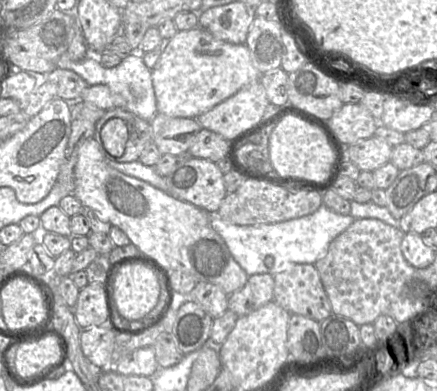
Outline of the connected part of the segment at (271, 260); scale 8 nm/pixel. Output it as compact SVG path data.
M322 204L312 214L284 222L261 225L235 225L211 215L211 226L222 237L231 255L248 276L285 271L296 264L315 264L323 258L331 242L344 232L356 219L342 215Z

